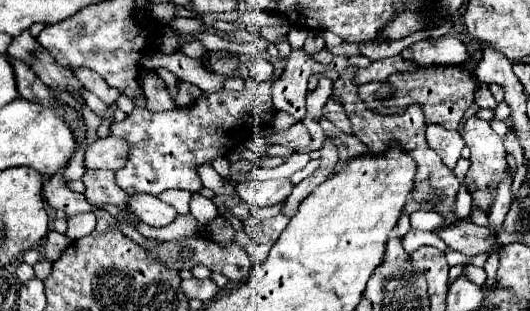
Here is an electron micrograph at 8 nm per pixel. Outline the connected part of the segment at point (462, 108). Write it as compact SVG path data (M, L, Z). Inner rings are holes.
M419 64L419 70L395 72L389 76L387 82L395 88L395 96L383 102L375 100L375 92L381 88L381 82L359 86L359 96L367 102L367 106L371 106L371 110L375 110L377 114L399 114L401 108L411 106L411 102L419 102L425 122L439 124L447 130L457 130L463 114L471 108L475 100L475 90L479 88L477 76L465 66L437 66L437 64L431 64L431 66Z

